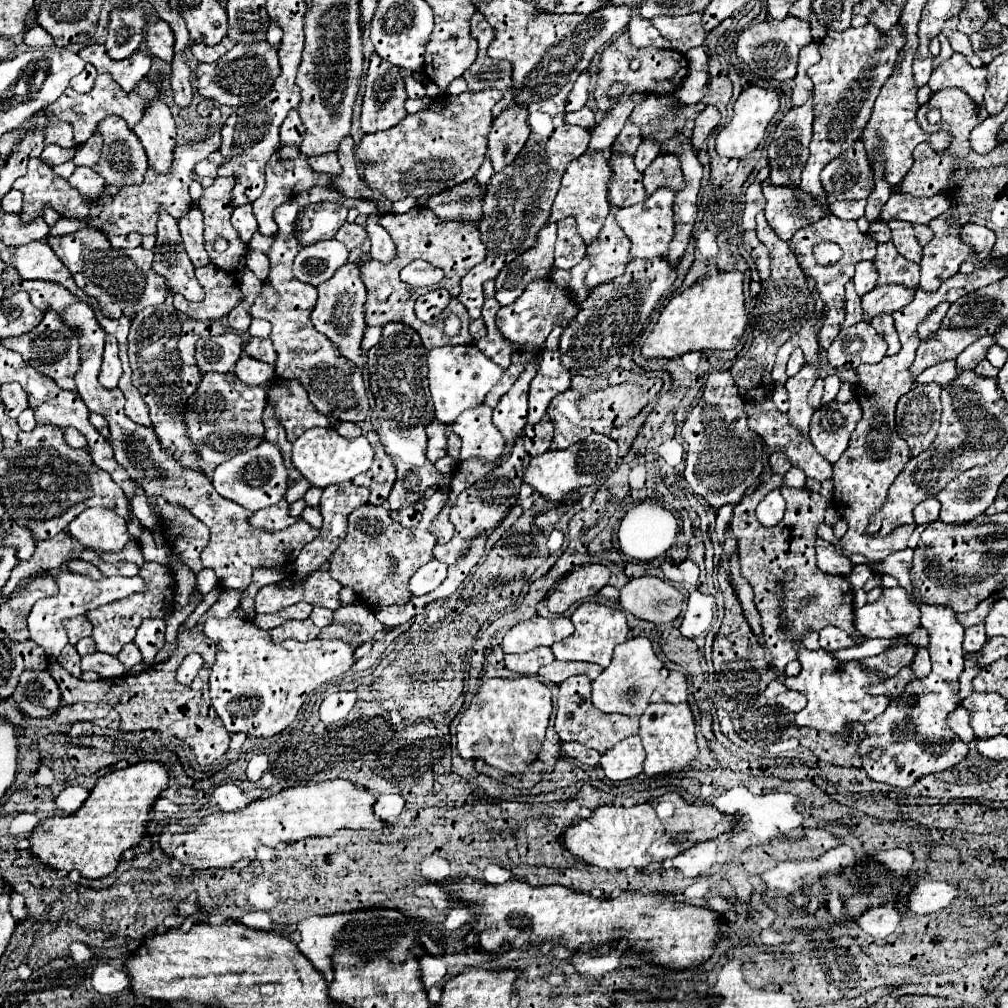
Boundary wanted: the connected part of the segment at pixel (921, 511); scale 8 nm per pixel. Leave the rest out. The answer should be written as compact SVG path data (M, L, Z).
M930 497L926 501L922 501L916 509L914 509L914 519L918 525L922 523L932 523L938 519L938 509L940 509L940 501L936 497Z

